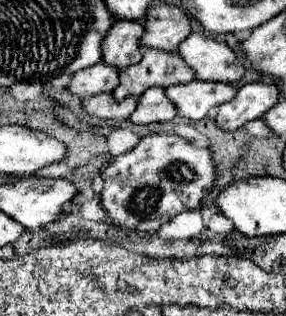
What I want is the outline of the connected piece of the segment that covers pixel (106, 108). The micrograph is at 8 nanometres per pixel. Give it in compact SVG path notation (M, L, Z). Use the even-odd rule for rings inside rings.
M96 94L94 98L84 100L84 110L98 118L130 118L130 114L136 110L136 104L136 96L116 100L112 94Z

